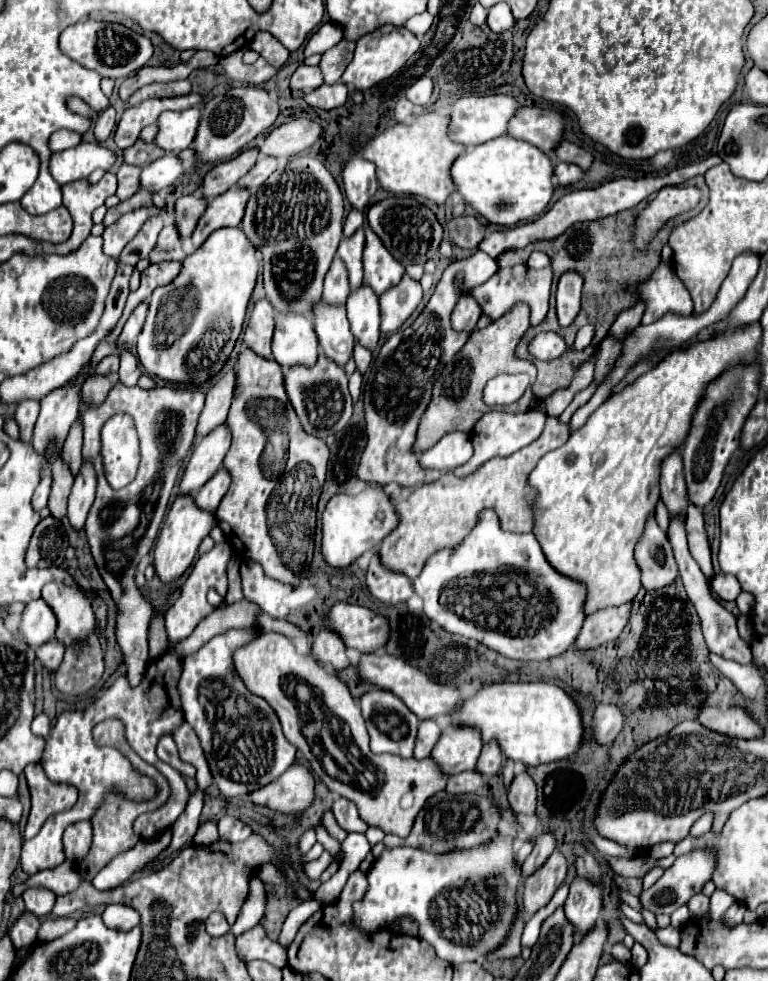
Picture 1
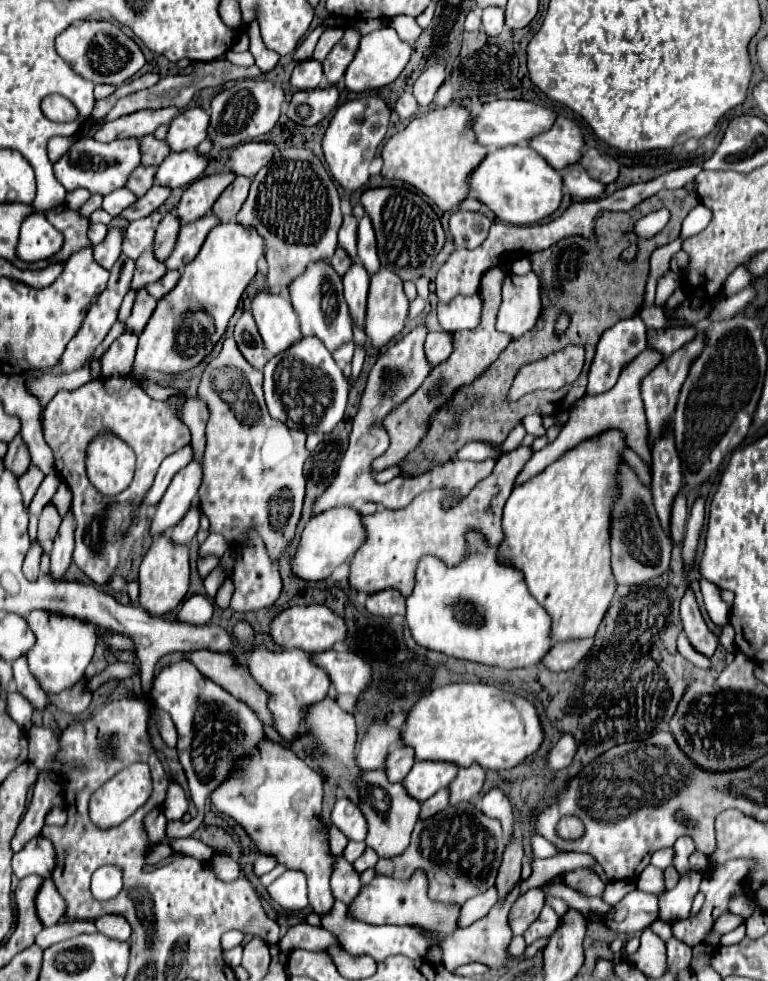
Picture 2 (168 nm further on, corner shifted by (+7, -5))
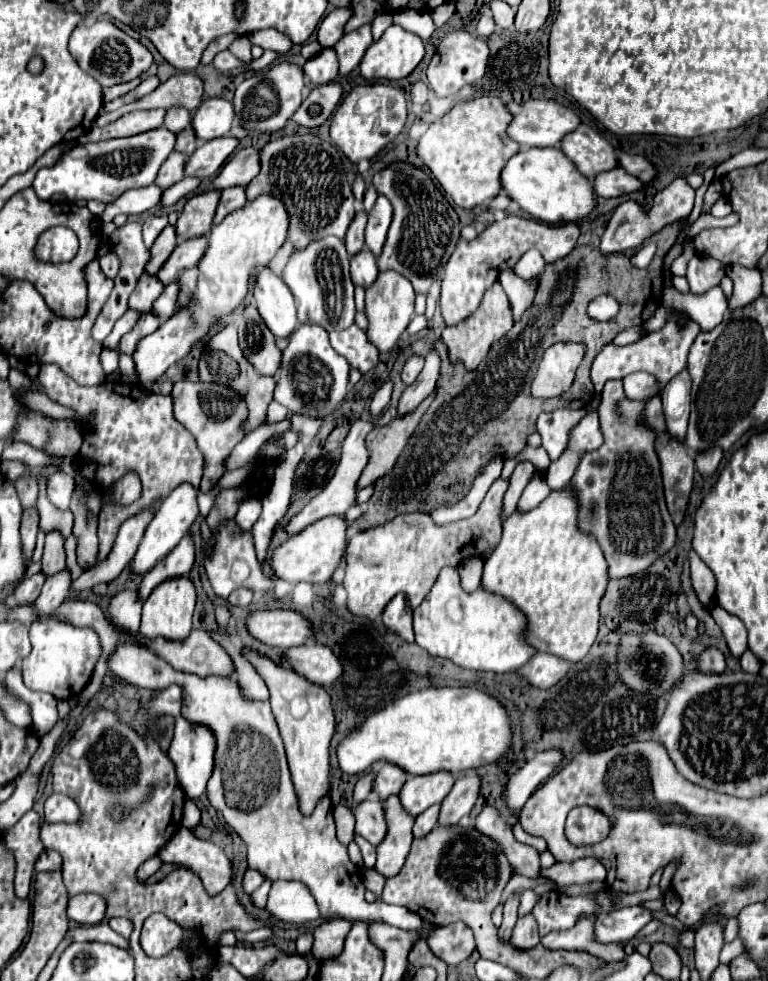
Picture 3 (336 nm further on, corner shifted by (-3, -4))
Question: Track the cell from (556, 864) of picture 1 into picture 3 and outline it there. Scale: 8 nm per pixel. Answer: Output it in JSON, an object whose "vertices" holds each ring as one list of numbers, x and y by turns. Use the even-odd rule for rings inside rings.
{"vertices":[[531,914,523,916,517,920,515,928,513,928,513,936,511,936,511,944,515,944,515,948,533,948,539,944,539,932,537,932,537,922]]}

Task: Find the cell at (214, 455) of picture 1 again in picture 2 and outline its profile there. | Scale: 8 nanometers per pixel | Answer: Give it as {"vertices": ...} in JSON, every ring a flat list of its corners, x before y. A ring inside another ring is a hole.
{"vertices":[[191,461,185,469,181,469,173,477,163,499,157,503,157,511,151,519,149,527,151,539,161,537,167,529,175,527,185,517,201,487,201,479,203,479,203,469,201,463,197,461]]}

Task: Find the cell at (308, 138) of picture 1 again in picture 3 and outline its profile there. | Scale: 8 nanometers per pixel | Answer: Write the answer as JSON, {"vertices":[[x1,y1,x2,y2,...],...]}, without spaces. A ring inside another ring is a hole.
{"vertices":[[243,148,237,150,231,160,225,164,221,174,213,180,217,190,225,190,229,186,247,186,261,168,261,158,257,148]]}

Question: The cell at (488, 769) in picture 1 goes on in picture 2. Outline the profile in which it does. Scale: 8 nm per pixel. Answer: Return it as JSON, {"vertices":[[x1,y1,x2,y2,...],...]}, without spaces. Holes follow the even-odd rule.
{"vertices":[[477,765,465,767,457,773,457,777,451,781,449,789,449,805,459,805,463,801,471,801,475,795,481,793,485,781,485,771]]}

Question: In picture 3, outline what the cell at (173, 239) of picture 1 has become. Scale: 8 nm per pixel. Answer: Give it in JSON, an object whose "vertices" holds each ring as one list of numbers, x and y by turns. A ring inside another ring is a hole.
{"vertices":[[143,274,137,282,137,288,133,290,131,298,129,298,129,308,133,310,139,310,139,312,149,312,155,298,163,292,163,282,159,282,157,276,151,276,151,274]]}

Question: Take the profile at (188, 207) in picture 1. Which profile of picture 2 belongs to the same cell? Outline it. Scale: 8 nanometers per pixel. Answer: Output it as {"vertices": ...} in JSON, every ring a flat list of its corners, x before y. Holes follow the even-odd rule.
{"vertices":[[167,213,157,231,155,231,155,243,153,243,153,251,157,255,157,259,167,259,175,247,175,239,177,239,177,233,179,233,179,219,175,219,177,215,175,213]]}

